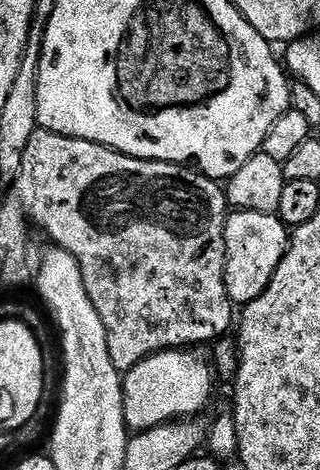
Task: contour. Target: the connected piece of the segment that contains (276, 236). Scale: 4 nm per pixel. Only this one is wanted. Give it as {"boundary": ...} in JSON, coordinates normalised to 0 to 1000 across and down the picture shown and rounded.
{"boundary":[[[813,449],[722,451],[706,466],[706,574],[700,602],[734,651],[763,653],[825,623],[875,551],[888,551],[906,523],[900,479],[878,470],[869,453],[816,453]]]}

